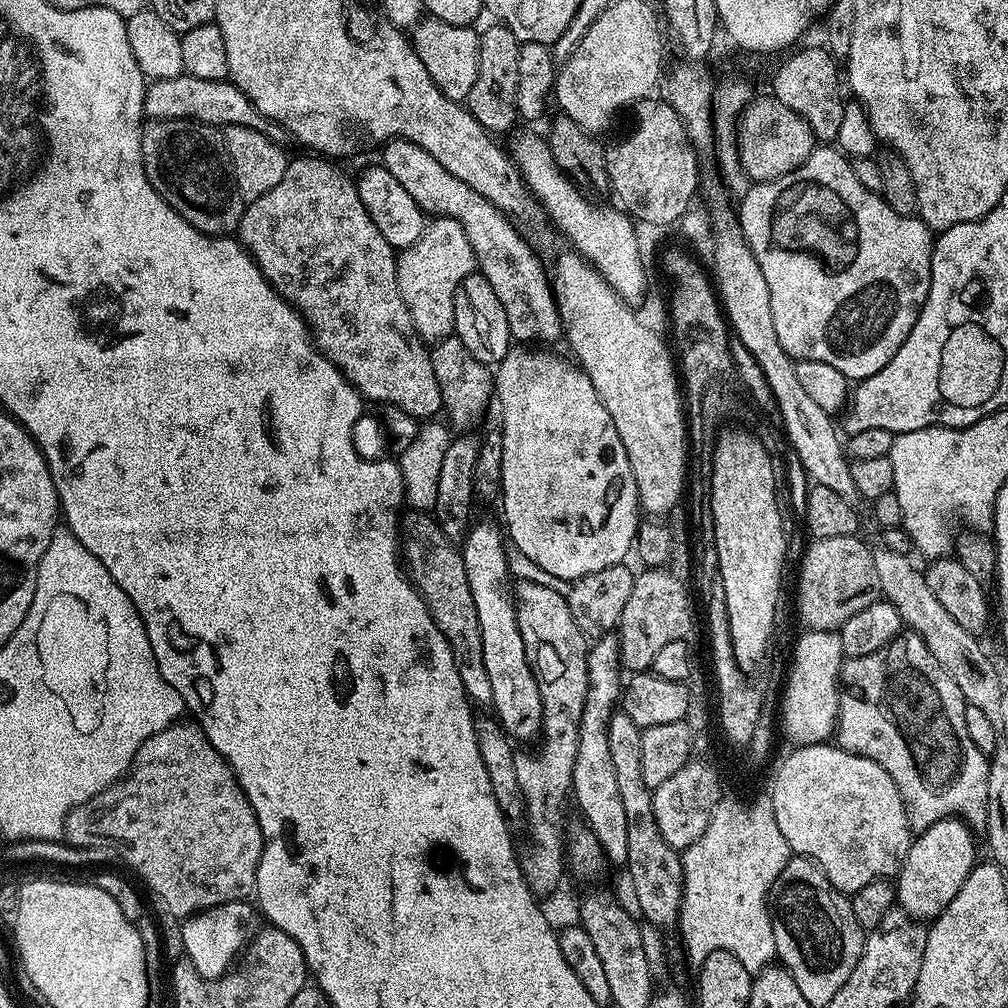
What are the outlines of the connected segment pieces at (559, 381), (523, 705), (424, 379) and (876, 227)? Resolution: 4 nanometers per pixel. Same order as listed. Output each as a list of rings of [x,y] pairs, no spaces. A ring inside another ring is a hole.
[[[512,346],[494,368],[494,400],[500,403],[500,412],[504,415],[502,423],[502,474],[500,475],[500,492],[504,496],[504,520],[506,536],[511,547],[521,552],[536,568],[541,568],[553,581],[571,582],[586,574],[594,574],[598,570],[606,570],[606,566],[625,563],[629,558],[628,551],[633,551],[636,533],[642,523],[640,495],[634,482],[634,474],[630,470],[630,458],[626,458],[626,446],[622,446],[622,438],[618,438],[618,430],[614,430],[614,422],[602,406],[590,378],[579,364],[571,359],[563,360],[556,352],[547,352],[544,346]]]
[[[484,520],[469,527],[468,535],[462,541],[466,578],[470,582],[470,594],[474,594],[478,626],[482,629],[482,652],[486,654],[486,674],[490,677],[491,707],[496,708],[495,719],[513,741],[535,741],[544,727],[544,699],[526,658],[522,630],[518,630],[516,601],[510,588],[507,588],[509,549],[506,547],[505,533],[497,524]]]
[[[316,154],[304,155],[308,156],[300,156],[297,160],[296,157],[289,159],[286,174],[282,174],[282,182],[278,182],[278,186],[274,186],[274,190],[266,190],[266,194],[262,194],[256,200],[247,201],[240,219],[238,239],[244,245],[244,249],[251,254],[252,261],[260,267],[262,274],[274,286],[276,293],[308,321],[313,341],[322,355],[330,362],[334,362],[337,370],[359,390],[365,401],[373,400],[373,405],[376,406],[382,404],[398,406],[398,410],[406,410],[406,414],[415,416],[417,421],[427,421],[437,415],[436,411],[438,413],[441,411],[442,394],[438,390],[438,378],[434,374],[429,345],[417,334],[414,322],[410,318],[410,310],[406,306],[406,302],[402,302],[402,290],[398,290],[397,249],[392,248],[390,242],[386,242],[386,238],[382,238],[378,226],[374,226],[374,218],[370,218],[370,214],[366,214],[366,206],[362,206],[362,198],[358,198],[355,179],[351,175],[348,177],[336,165],[339,163],[333,162],[331,159],[321,158]]]
[[[817,146],[813,148],[810,158],[798,166],[790,174],[777,180],[756,182],[749,187],[748,193],[739,201],[738,223],[741,234],[745,236],[750,250],[762,268],[766,278],[767,289],[770,290],[771,313],[774,316],[775,333],[778,340],[794,361],[813,360],[826,362],[826,366],[834,366],[834,370],[842,370],[842,374],[849,382],[859,382],[878,374],[894,354],[898,354],[898,346],[906,342],[910,330],[914,330],[914,322],[918,322],[918,314],[930,294],[930,262],[932,261],[932,246],[934,243],[933,229],[929,228],[919,215],[903,216],[898,210],[884,201],[878,192],[866,190],[858,178],[854,178],[849,157],[832,146]]]

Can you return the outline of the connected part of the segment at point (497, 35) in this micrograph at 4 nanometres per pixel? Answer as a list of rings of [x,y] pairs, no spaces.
[[[499,22],[489,23],[488,29],[480,32],[478,50],[478,79],[470,90],[466,107],[472,117],[488,132],[508,132],[512,123],[517,123],[516,95],[518,94],[518,50],[520,41],[514,38],[509,28]]]

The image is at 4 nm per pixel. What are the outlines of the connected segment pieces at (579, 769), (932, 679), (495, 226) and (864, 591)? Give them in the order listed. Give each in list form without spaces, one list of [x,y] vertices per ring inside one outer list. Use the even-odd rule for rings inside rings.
[[[609,634],[601,636],[589,647],[588,650],[588,689],[586,690],[586,706],[582,706],[582,726],[578,728],[578,758],[574,762],[572,775],[572,791],[574,804],[580,807],[584,815],[587,829],[591,831],[600,842],[604,851],[605,861],[609,865],[628,863],[628,846],[630,843],[630,830],[626,830],[626,809],[622,807],[622,793],[618,791],[618,781],[614,774],[614,761],[610,758],[610,734],[608,723],[612,713],[617,711],[618,701],[622,696],[622,665],[620,663],[620,638],[619,635]]]
[[[901,631],[874,654],[845,659],[840,670],[840,709],[834,740],[839,747],[870,758],[894,778],[898,794],[906,806],[908,823],[922,833],[934,822],[959,818],[973,830],[988,827],[989,757],[970,739],[966,730],[965,699],[954,678],[938,664],[922,636]]]
[[[399,138],[390,140],[383,145],[383,152],[384,168],[402,182],[421,210],[432,218],[454,218],[462,230],[466,230],[466,238],[470,238],[470,246],[476,255],[476,267],[486,282],[494,286],[494,294],[498,294],[498,302],[502,302],[502,310],[506,310],[506,322],[510,322],[513,341],[540,342],[543,336],[548,340],[556,335],[559,337],[562,332],[560,312],[556,308],[546,264],[536,257],[533,245],[524,239],[516,225],[489,200],[482,198],[482,194],[454,178],[446,166],[438,166],[437,160],[430,158],[430,154],[414,142]]]
[[[859,535],[855,536],[839,536],[838,538],[822,538],[821,540],[813,539],[812,545],[804,552],[804,561],[800,564],[800,581],[796,584],[796,608],[800,611],[800,620],[804,623],[805,629],[813,632],[831,632],[833,630],[839,630],[847,620],[854,614],[858,614],[858,610],[866,610],[866,606],[870,606],[875,600],[881,599],[881,591],[878,580],[878,569],[874,566],[874,558],[872,557],[873,549],[866,546],[860,541]]]

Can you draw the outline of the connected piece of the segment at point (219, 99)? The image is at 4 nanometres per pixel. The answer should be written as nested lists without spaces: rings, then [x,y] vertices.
[[[187,74],[178,78],[151,81],[144,90],[144,114],[149,121],[153,120],[196,120],[199,124],[209,124],[211,128],[221,130],[229,126],[250,126],[250,130],[258,130],[266,134],[274,143],[284,146],[289,143],[288,131],[273,120],[267,120],[238,90],[238,86],[231,80],[207,80],[194,78]]]

